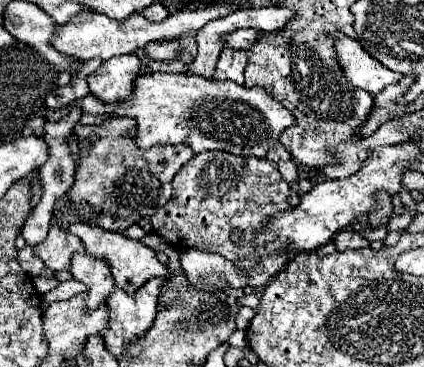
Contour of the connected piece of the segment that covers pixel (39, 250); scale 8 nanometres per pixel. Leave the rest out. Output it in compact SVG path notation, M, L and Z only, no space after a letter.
M52 221L50 233L44 243L34 247L34 253L50 267L52 271L64 271L70 267L70 259L74 253L84 251L82 241L76 235L70 235L62 229L60 221Z

